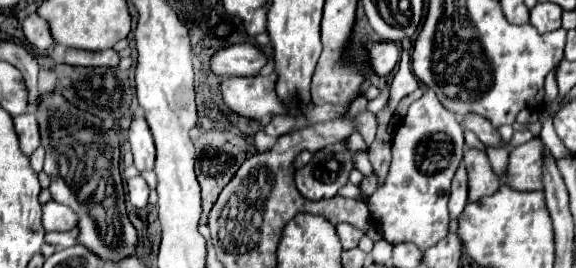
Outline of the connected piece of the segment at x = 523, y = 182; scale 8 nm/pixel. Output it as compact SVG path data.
M539 138L529 140L511 150L507 170L501 176L501 182L513 190L541 190L541 166L543 166L543 144Z

